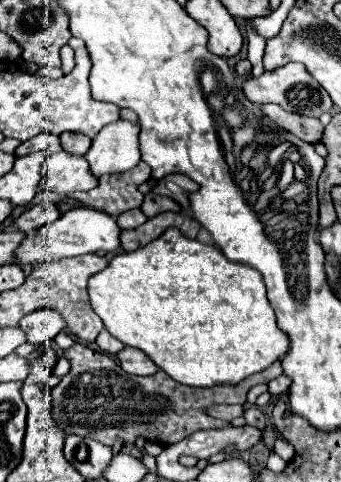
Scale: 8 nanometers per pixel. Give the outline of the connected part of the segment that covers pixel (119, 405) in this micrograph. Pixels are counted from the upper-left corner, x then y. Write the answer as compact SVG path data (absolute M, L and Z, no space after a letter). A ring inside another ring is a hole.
M74 343L70 347L70 365L72 365L70 373L64 375L60 385L56 387L56 407L52 407L52 415L66 435L90 437L108 447L112 447L116 439L122 439L124 443L134 443L136 437L160 441L162 445L172 445L200 429L220 429L228 423L206 415L204 409L208 405L212 403L244 405L250 387L258 383L268 383L274 377L282 375L282 365L280 361L276 361L266 371L260 371L240 381L240 385L216 385L214 393L214 389L192 389L188 385L176 385L176 381L172 381L172 377L168 377L164 371L158 371L150 377L128 375L106 353L92 351L80 343Z

